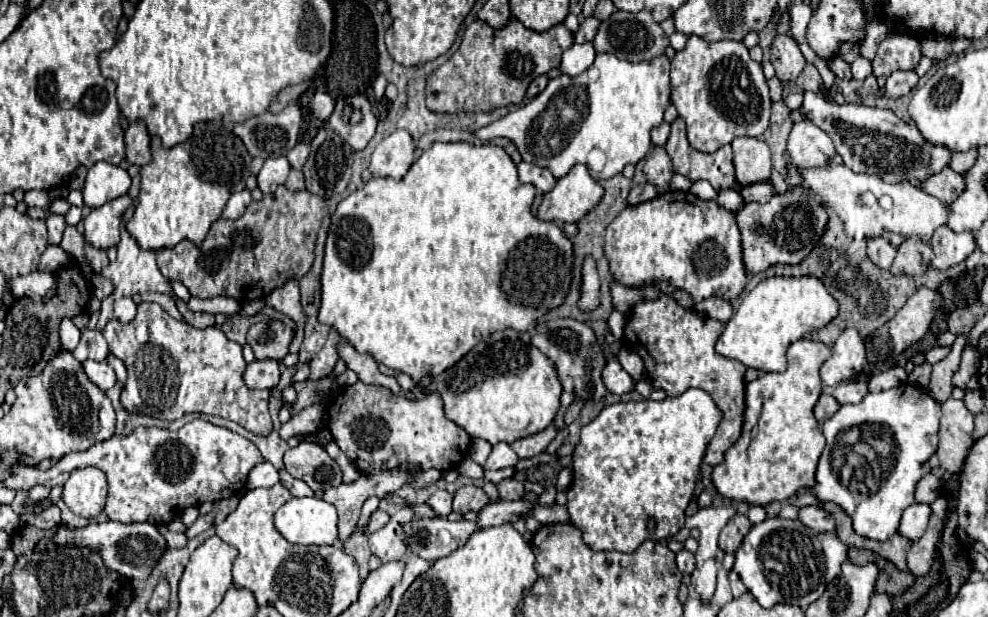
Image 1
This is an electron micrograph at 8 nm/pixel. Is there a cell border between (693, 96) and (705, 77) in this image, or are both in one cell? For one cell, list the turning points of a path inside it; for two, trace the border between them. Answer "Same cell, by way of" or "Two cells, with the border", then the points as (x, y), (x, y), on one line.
Same cell, by way of (692, 95)

